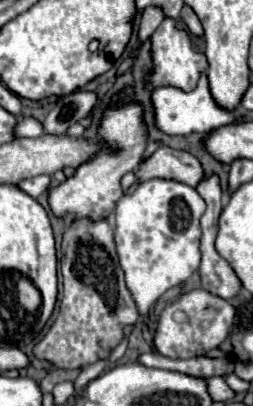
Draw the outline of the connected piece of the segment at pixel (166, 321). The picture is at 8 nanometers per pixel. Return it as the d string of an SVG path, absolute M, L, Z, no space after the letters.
M204 288L184 292L174 302L170 302L166 308L162 308L158 316L158 324L156 324L154 344L158 352L166 358L186 360L186 358L202 356L208 350L218 348L226 340L226 336L230 334L232 322L234 322L234 314L236 310L230 302L226 302L220 296L210 294Z

